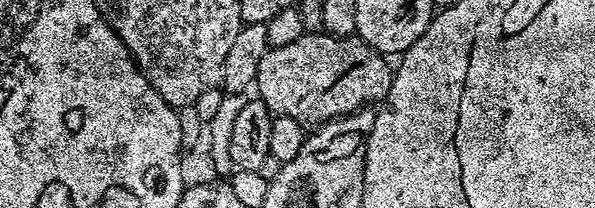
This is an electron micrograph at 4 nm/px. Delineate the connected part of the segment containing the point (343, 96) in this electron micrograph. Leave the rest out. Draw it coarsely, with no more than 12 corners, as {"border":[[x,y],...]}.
{"border":[[353,35],[270,47],[254,89],[277,117],[383,102],[389,58]]}

